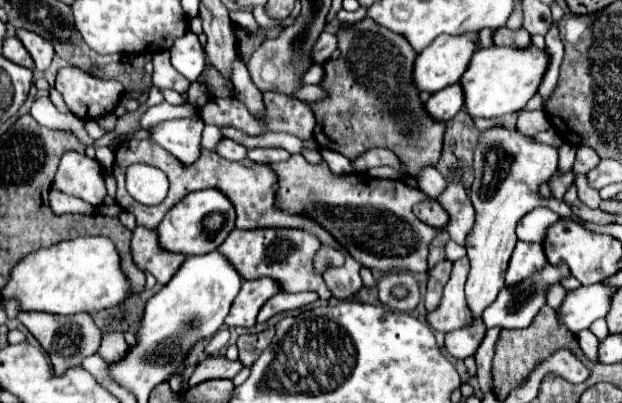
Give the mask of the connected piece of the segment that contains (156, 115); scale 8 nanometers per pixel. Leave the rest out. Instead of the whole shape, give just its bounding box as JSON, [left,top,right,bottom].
[139,102,195,130]

